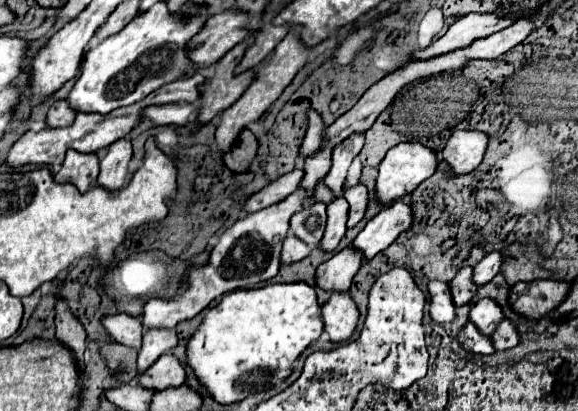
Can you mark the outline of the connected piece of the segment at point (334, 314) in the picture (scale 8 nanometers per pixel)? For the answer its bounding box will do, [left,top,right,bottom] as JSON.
[321,293,357,343]

